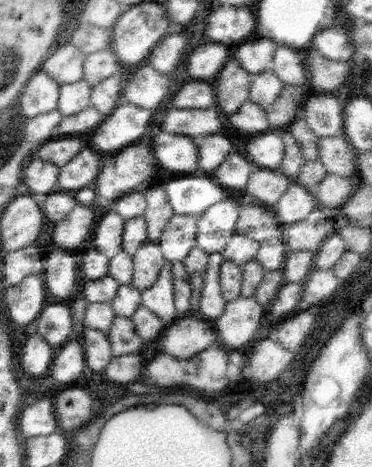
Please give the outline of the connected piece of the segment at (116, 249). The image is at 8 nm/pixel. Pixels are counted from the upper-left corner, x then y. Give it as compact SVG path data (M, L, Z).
M110 208L94 225L92 247L109 259L120 254L123 251L121 244L125 221L125 218Z

